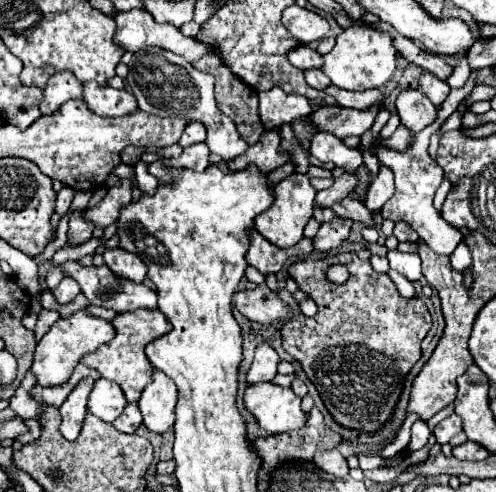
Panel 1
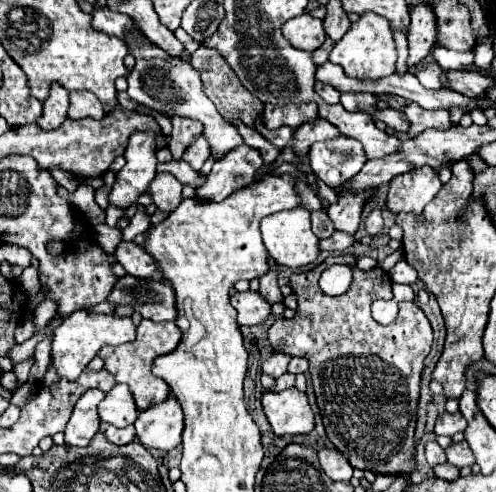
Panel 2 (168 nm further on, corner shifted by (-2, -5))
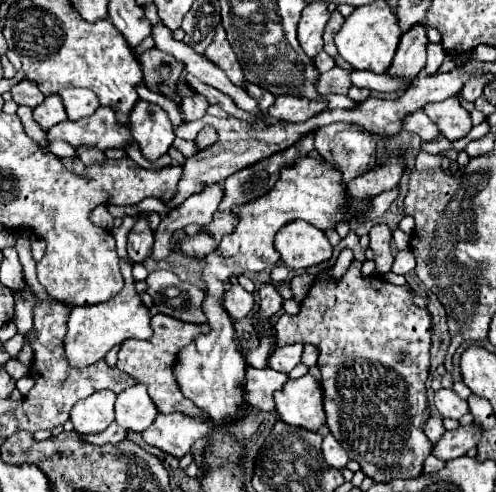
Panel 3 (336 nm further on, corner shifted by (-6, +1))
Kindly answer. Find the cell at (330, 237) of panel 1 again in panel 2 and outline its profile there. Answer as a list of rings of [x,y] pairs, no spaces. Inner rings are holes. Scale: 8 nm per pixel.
[[[376,189],[358,191],[358,193],[340,193],[338,201],[328,207],[328,217],[336,229],[346,233],[356,233],[362,217],[362,209],[370,197],[376,195]]]

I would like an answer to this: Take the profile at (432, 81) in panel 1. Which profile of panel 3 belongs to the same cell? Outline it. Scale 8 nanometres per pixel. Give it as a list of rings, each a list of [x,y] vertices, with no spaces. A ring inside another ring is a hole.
[[[428,43],[428,63],[426,63],[424,73],[426,73],[426,75],[434,75],[434,73],[440,69],[440,65],[442,65],[444,55],[446,55],[446,53],[444,53],[442,45]]]

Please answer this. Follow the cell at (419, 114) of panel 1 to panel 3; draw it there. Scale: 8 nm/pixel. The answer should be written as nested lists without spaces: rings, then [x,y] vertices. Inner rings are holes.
[[[448,97],[446,101],[438,101],[438,103],[428,103],[428,105],[424,105],[424,113],[452,141],[462,139],[472,129],[470,115],[456,97]]]

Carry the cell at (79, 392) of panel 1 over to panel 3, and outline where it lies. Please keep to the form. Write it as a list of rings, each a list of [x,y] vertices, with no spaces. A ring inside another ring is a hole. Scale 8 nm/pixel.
[[[104,389],[78,401],[70,413],[74,429],[80,435],[92,435],[104,431],[114,421],[114,397],[116,393]]]

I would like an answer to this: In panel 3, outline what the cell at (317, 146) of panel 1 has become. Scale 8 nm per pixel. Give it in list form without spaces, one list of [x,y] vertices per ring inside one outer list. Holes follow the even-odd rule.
[[[332,123],[316,131],[314,147],[322,159],[342,173],[344,183],[376,165],[376,139],[352,123]]]

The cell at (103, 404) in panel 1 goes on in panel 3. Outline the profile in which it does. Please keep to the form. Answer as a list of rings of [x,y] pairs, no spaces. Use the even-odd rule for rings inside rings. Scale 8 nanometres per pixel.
[[[136,383],[120,391],[116,397],[114,411],[116,411],[116,423],[120,427],[138,433],[142,433],[142,429],[146,429],[158,415],[158,409],[152,405],[146,393],[146,385],[142,383]]]

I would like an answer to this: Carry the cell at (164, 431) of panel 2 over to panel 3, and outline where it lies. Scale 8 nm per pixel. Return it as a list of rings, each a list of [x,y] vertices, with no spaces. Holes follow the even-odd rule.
[[[158,413],[154,423],[146,431],[142,431],[142,439],[148,445],[154,445],[164,453],[170,453],[180,459],[190,451],[192,443],[200,437],[206,437],[206,433],[206,421],[196,421],[194,417],[184,413]]]

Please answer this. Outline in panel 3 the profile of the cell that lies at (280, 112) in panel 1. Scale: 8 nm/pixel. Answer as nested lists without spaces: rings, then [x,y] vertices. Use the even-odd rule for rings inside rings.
[[[278,97],[268,113],[286,123],[302,123],[326,109],[326,101],[310,101],[304,97]]]

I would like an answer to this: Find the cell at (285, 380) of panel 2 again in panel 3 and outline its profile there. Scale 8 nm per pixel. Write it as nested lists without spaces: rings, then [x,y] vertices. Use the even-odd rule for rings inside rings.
[[[248,367],[246,371],[246,385],[244,385],[244,407],[240,411],[240,419],[246,417],[248,411],[244,411],[248,405],[254,405],[262,411],[274,411],[274,391],[282,389],[288,381],[288,373],[274,371],[270,367],[266,369],[254,369]]]

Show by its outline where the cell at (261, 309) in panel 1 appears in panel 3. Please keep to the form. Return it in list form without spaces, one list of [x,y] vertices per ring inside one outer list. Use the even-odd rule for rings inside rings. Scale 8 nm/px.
[[[232,285],[226,293],[224,293],[224,307],[228,311],[228,315],[234,321],[240,321],[244,317],[248,317],[248,313],[254,309],[256,297],[254,293],[248,293],[242,285]]]

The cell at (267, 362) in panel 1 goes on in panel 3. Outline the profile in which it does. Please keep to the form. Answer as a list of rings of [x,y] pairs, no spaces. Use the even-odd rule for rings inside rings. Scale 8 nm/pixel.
[[[298,343],[274,347],[274,351],[268,357],[268,367],[290,373],[300,363],[300,355],[302,355],[302,345],[298,345]]]

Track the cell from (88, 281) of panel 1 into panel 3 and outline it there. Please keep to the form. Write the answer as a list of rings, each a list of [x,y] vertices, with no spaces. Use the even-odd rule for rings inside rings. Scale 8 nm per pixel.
[[[172,271],[150,273],[146,277],[146,285],[158,313],[164,313],[188,323],[206,321],[202,313],[204,291],[200,287],[178,279],[178,275]]]

